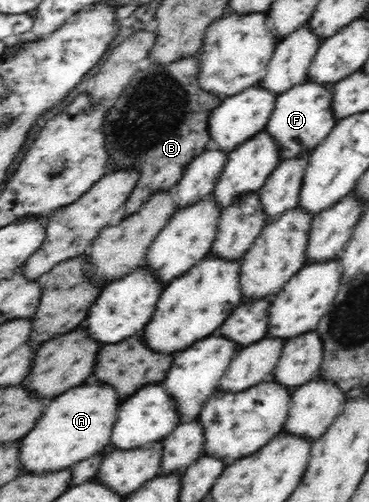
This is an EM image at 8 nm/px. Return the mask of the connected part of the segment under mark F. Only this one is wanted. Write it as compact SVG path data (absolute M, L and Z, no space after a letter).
M305 80L276 96L275 110L267 121L266 131L271 138L278 142L279 154L282 160L297 158L307 150L313 151L319 146L333 127L336 119L333 113L333 99L331 84L315 84Z

